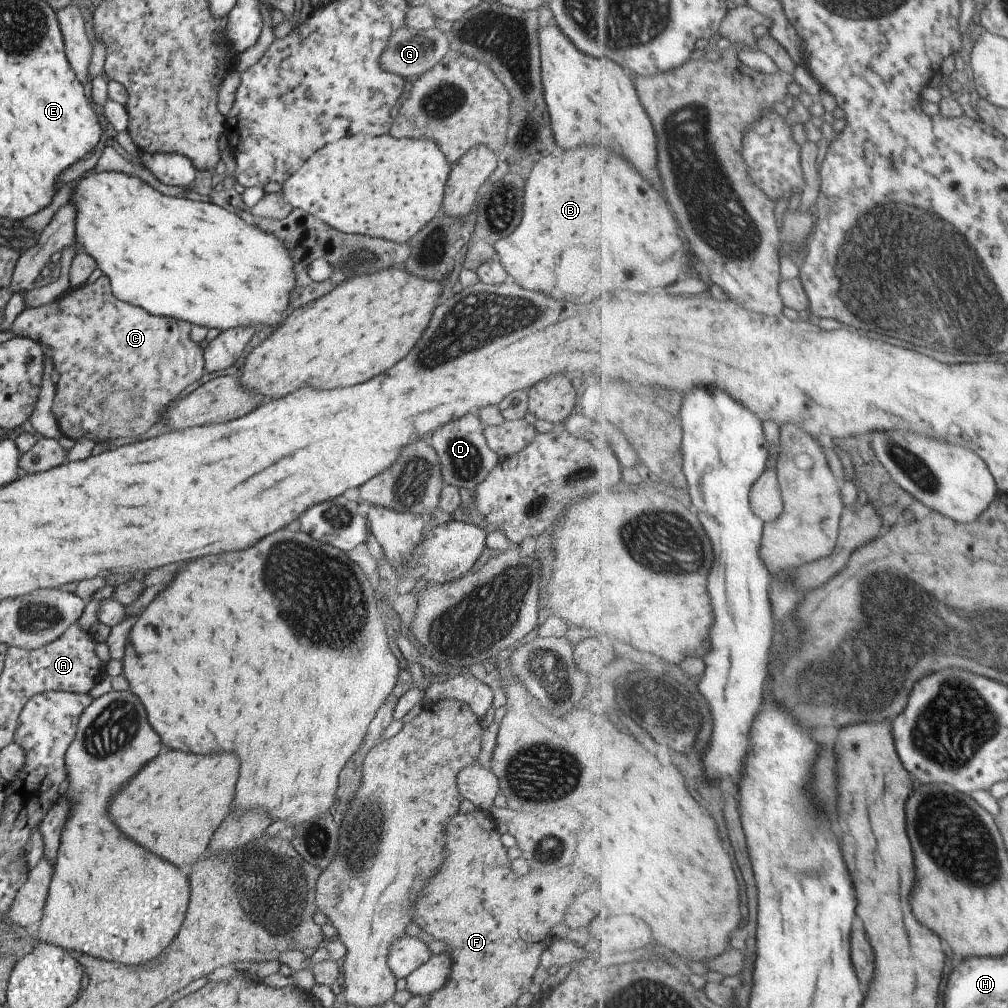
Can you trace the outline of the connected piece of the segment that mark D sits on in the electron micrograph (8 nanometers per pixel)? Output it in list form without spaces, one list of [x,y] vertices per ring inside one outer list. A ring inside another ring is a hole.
[[[470,413],[461,416],[457,422],[449,422],[441,426],[437,432],[431,434],[429,445],[437,454],[437,460],[441,466],[441,480],[444,485],[473,490],[487,478],[489,470],[497,466],[499,458],[485,445],[482,430],[479,418]]]

